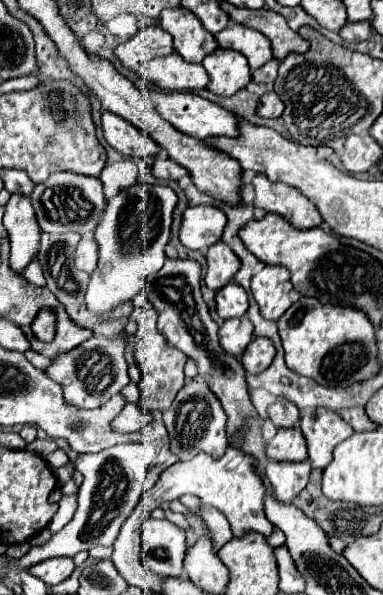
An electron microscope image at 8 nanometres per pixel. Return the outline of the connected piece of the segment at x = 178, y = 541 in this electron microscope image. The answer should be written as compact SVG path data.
M162 518L142 522L142 564L158 576L180 576L186 552L186 532Z

